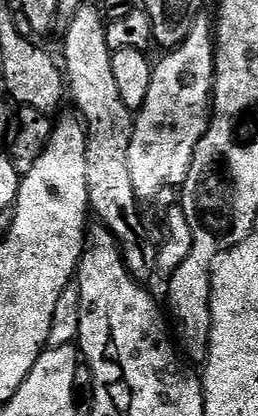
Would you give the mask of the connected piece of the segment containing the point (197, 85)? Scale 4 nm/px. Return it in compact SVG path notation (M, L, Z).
M203 17L196 18L187 36L164 55L160 63L152 66L149 97L134 116L135 128L129 141L129 177L140 201L151 201L166 186L182 188L189 173L197 141L209 122L211 88L215 83L212 24Z

